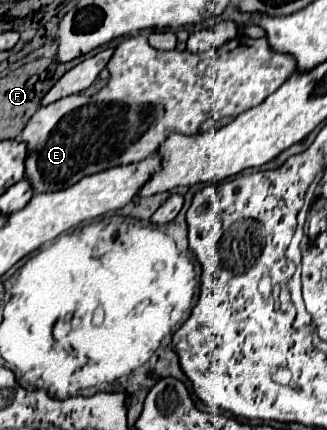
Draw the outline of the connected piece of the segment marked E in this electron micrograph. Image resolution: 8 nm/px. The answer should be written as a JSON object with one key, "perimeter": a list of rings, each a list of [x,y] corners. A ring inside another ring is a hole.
{"perimeter":[[[142,34],[126,36],[108,62],[110,80],[98,94],[72,94],[68,98],[60,98],[48,106],[42,106],[28,120],[28,126],[20,136],[20,140],[28,144],[26,178],[32,182],[34,192],[40,194],[62,190],[76,184],[84,176],[112,166],[140,162],[156,152],[164,144],[164,138],[168,138],[172,132],[196,134],[200,124],[208,118],[234,118],[240,112],[258,106],[294,72],[294,64],[296,60],[290,54],[276,52],[268,44],[266,36],[238,36],[216,50],[200,54],[190,50],[156,50]]]}

